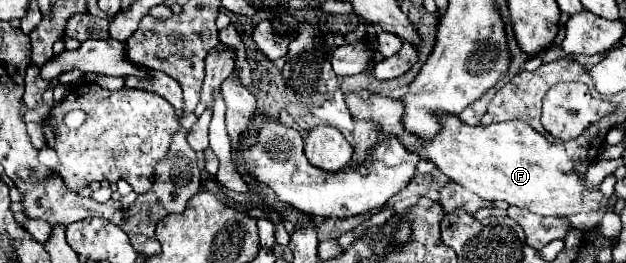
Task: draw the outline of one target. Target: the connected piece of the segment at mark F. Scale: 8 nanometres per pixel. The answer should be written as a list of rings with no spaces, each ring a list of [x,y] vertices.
[[[350,95],[346,97],[346,105],[352,113],[352,117],[356,119],[370,119],[376,123],[378,131],[384,131],[388,135],[396,135],[406,149],[410,151],[418,151],[418,155],[422,159],[430,159],[444,175],[448,175],[448,179],[460,183],[464,189],[476,193],[482,199],[488,201],[506,201],[508,205],[516,205],[522,209],[528,209],[536,215],[542,217],[570,217],[576,213],[590,213],[590,211],[598,211],[598,209],[608,209],[608,199],[604,199],[604,193],[600,189],[590,191],[586,187],[586,177],[576,173],[574,169],[574,161],[570,161],[568,153],[564,151],[562,143],[552,143],[548,141],[544,135],[540,135],[536,129],[532,129],[528,123],[524,121],[504,121],[504,123],[492,123],[492,125],[478,125],[478,127],[470,127],[466,123],[462,123],[458,117],[442,117],[442,129],[440,133],[430,141],[424,143],[420,141],[416,135],[408,133],[402,127],[402,103],[400,101],[392,101],[380,95],[372,95],[372,97],[362,97],[362,95]]]

